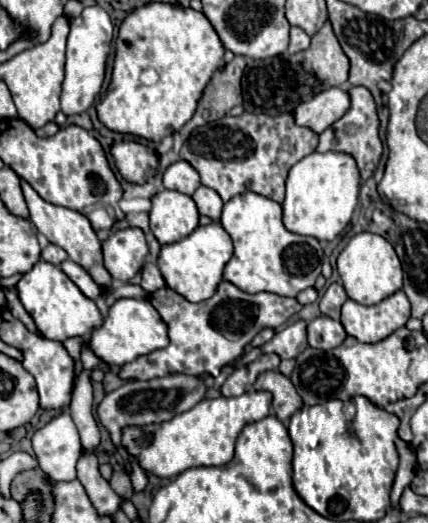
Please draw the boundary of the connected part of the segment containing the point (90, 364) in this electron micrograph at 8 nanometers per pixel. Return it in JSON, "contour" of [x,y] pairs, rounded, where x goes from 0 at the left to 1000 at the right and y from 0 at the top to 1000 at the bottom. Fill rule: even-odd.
{"contour":[[[199,654],[194,665],[189,665],[189,696],[194,696],[199,704],[208,704],[208,707],[217,707],[217,704],[236,704],[241,711],[255,711],[250,696],[236,692],[236,685],[227,685],[227,681],[217,677],[217,669],[208,665],[208,654]]]}

